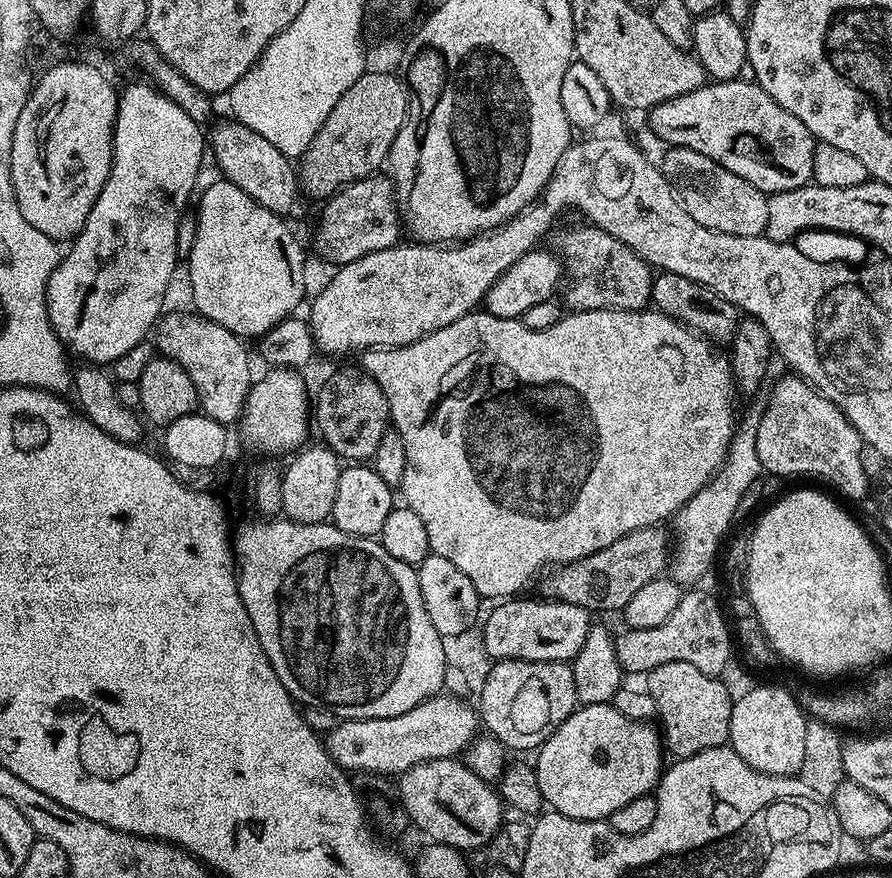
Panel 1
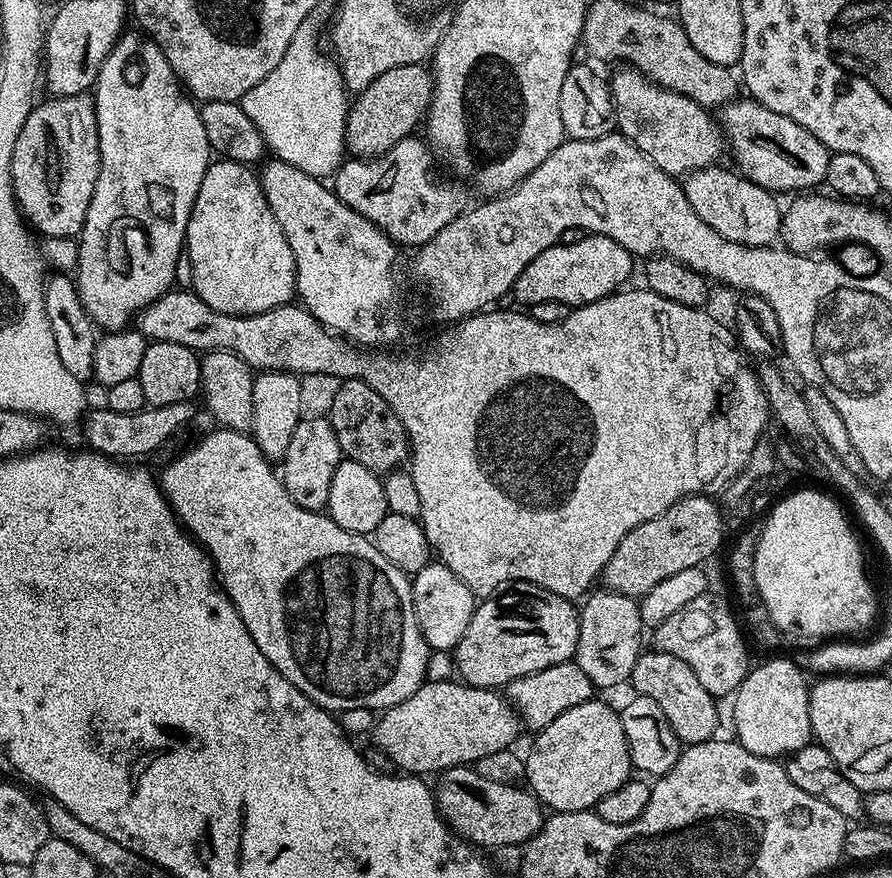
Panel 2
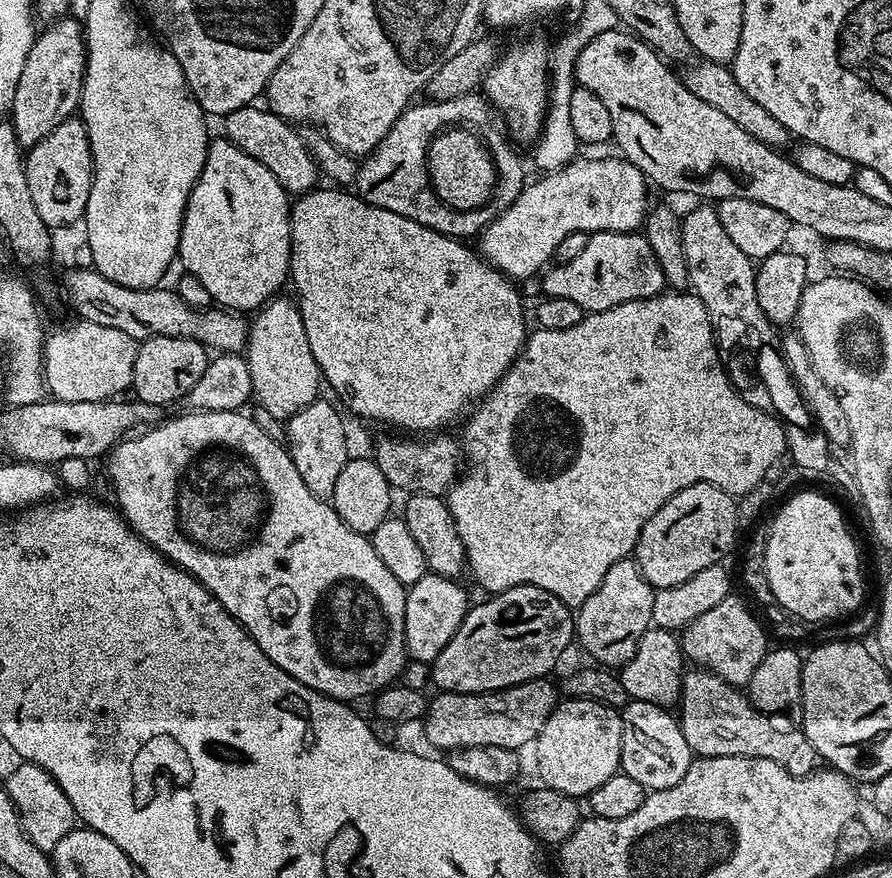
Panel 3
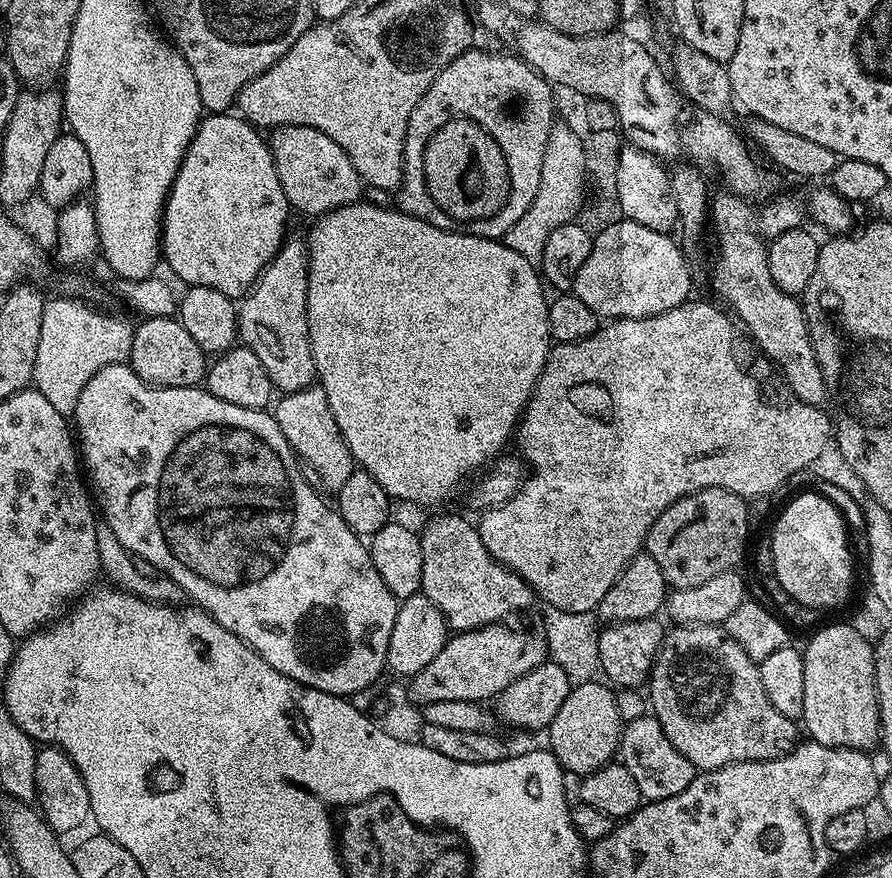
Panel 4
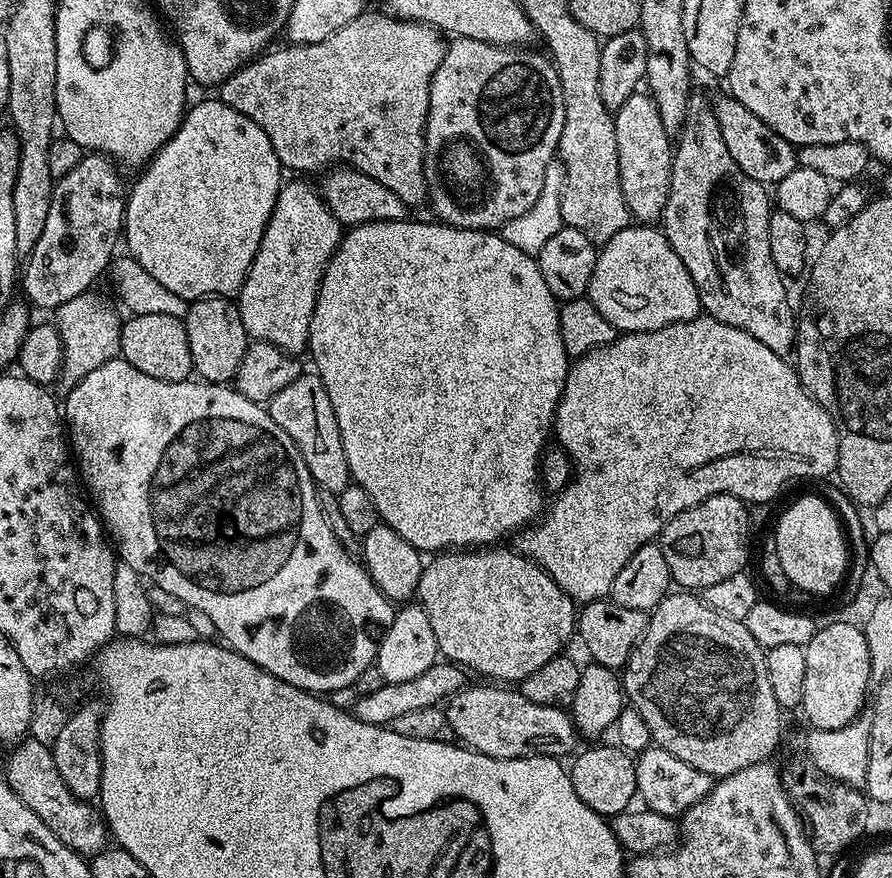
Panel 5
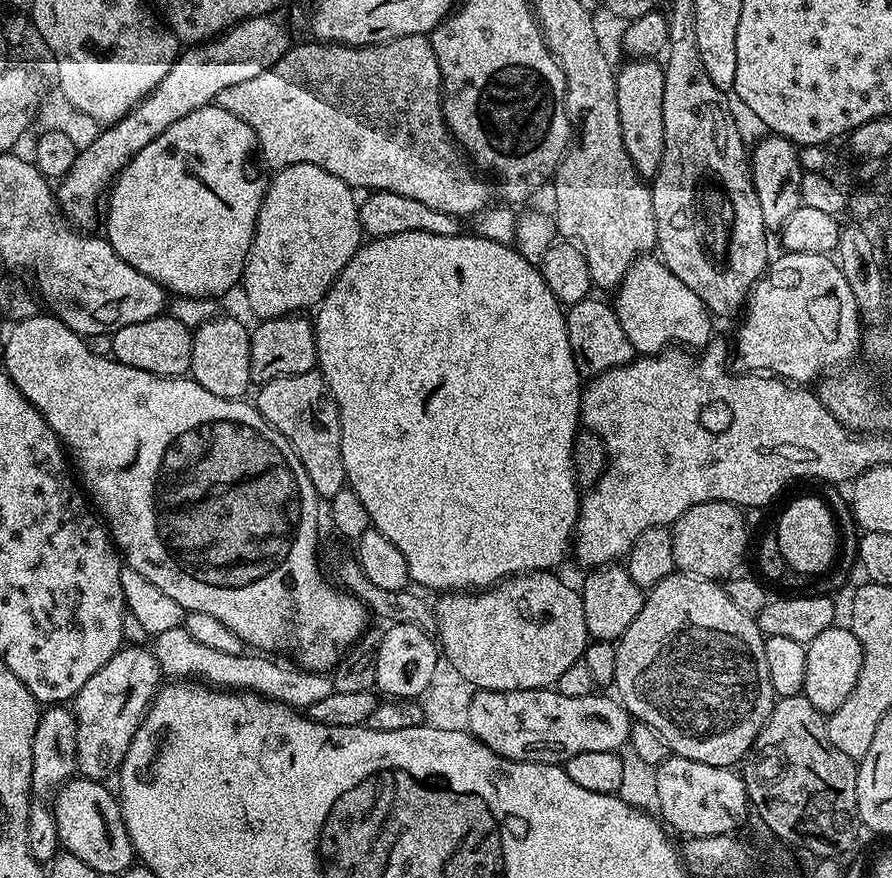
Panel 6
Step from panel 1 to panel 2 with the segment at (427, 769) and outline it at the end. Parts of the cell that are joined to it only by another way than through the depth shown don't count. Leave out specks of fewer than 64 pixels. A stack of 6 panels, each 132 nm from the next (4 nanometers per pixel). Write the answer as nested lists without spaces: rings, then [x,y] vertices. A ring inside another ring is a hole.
[[[472,766],[449,768],[439,780],[440,785],[435,785],[434,791],[441,816],[457,836],[464,837],[479,849],[523,846],[544,825],[545,809],[527,787],[490,782],[490,778],[482,778]]]

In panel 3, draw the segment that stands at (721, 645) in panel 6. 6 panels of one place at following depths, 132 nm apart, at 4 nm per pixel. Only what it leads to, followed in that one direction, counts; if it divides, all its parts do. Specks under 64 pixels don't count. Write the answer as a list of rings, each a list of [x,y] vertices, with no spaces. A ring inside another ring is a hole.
[[[688,670],[680,687],[678,719],[687,744],[697,757],[762,757],[776,761],[788,773],[796,777],[811,776],[819,767],[820,759],[813,743],[806,738],[803,729],[798,728],[785,713],[762,712],[753,707],[751,700],[737,685],[720,680],[707,670]]]

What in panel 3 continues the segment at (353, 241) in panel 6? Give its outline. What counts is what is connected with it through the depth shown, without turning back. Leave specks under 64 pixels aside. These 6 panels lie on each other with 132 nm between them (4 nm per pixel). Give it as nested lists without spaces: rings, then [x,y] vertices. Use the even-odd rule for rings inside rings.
[[[280,299],[269,300],[251,317],[246,359],[255,403],[275,420],[287,422],[321,395],[322,377],[318,362],[314,362],[314,354],[310,354],[310,341],[306,338],[306,326],[302,326],[297,301]]]

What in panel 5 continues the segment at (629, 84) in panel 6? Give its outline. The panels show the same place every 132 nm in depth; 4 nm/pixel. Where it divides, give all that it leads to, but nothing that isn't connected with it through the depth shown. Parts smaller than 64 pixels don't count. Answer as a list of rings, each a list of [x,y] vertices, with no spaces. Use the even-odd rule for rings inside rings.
[[[637,90],[633,96],[626,98],[626,102],[622,102],[622,106],[614,114],[614,138],[618,138],[618,182],[622,186],[622,198],[626,198],[626,206],[630,210],[632,220],[636,222],[659,221],[664,215],[666,198],[670,190],[674,144],[666,126],[662,126],[658,106],[651,96]]]

